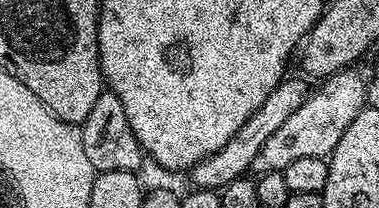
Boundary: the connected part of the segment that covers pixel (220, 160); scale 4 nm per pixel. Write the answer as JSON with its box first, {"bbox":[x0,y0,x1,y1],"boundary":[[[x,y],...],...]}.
{"bbox":[188,76,308,191],"boundary":[[[293,76],[283,78],[282,83],[272,88],[272,96],[268,96],[268,100],[264,100],[264,104],[260,104],[260,108],[256,108],[256,112],[252,112],[248,120],[244,120],[244,128],[240,128],[240,132],[236,132],[236,136],[232,136],[232,140],[228,140],[228,144],[220,148],[220,152],[200,160],[192,167],[188,177],[200,189],[217,191],[232,180],[243,177],[253,167],[260,148],[264,148],[272,132],[276,132],[276,128],[280,128],[280,124],[284,124],[284,120],[288,120],[288,116],[292,116],[292,112],[296,112],[296,108],[300,108],[300,104],[306,102],[308,89],[306,90],[305,84],[301,82],[303,79],[298,78]]]}

